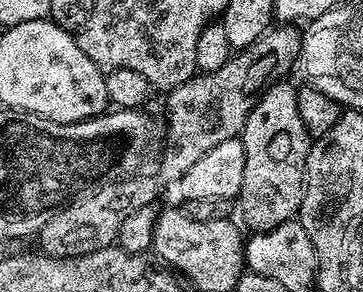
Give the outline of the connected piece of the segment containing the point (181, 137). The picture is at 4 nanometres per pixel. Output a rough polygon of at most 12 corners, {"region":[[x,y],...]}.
{"region":[[273,26],[169,96],[157,176],[106,182],[39,233],[47,256],[117,244],[207,150],[241,135],[257,97],[300,61]]}

